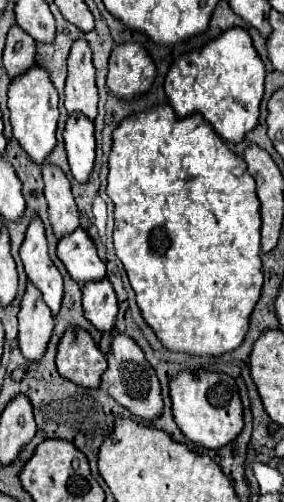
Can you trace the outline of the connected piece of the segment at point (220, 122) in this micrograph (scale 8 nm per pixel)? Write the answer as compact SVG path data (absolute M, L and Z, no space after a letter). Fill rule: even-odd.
M230 27L200 49L176 57L166 75L164 89L178 117L200 111L222 139L238 143L258 123L264 95L264 63L260 61L248 31Z

